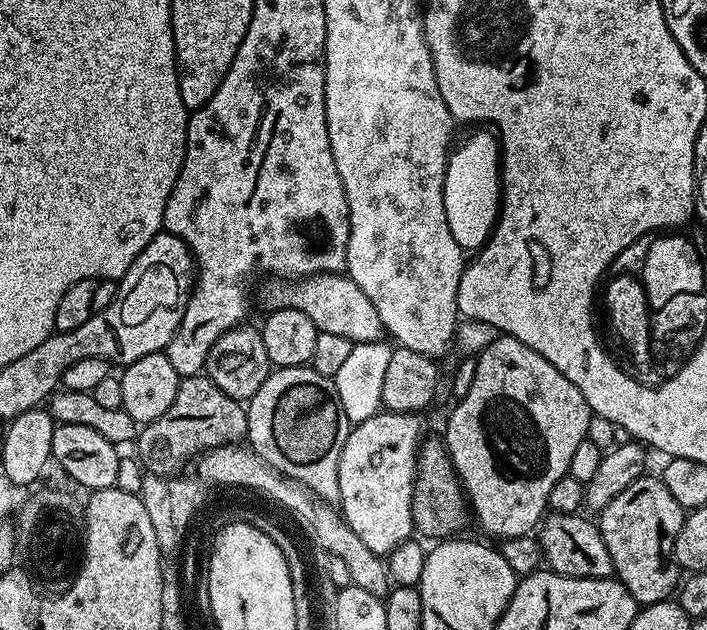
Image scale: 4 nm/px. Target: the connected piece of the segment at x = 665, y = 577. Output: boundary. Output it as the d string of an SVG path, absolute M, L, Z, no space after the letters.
M651 474L630 482L618 498L611 500L599 512L598 527L610 554L615 579L626 586L637 605L658 604L673 595L678 584L678 565L672 551L684 525L685 515L685 509L674 502L674 494L666 490L663 479L656 477L655 480Z

